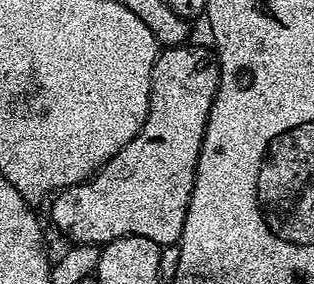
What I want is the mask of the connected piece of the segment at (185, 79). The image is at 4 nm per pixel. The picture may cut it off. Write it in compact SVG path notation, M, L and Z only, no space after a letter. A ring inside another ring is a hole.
M193 42L164 48L152 67L152 93L148 117L142 130L121 152L105 162L95 176L80 184L62 188L51 197L52 224L72 244L103 246L123 236L150 238L158 245L175 244L186 222L186 210L194 190L198 154L204 137L204 127L210 106L220 88L220 61L213 49L199 48Z

